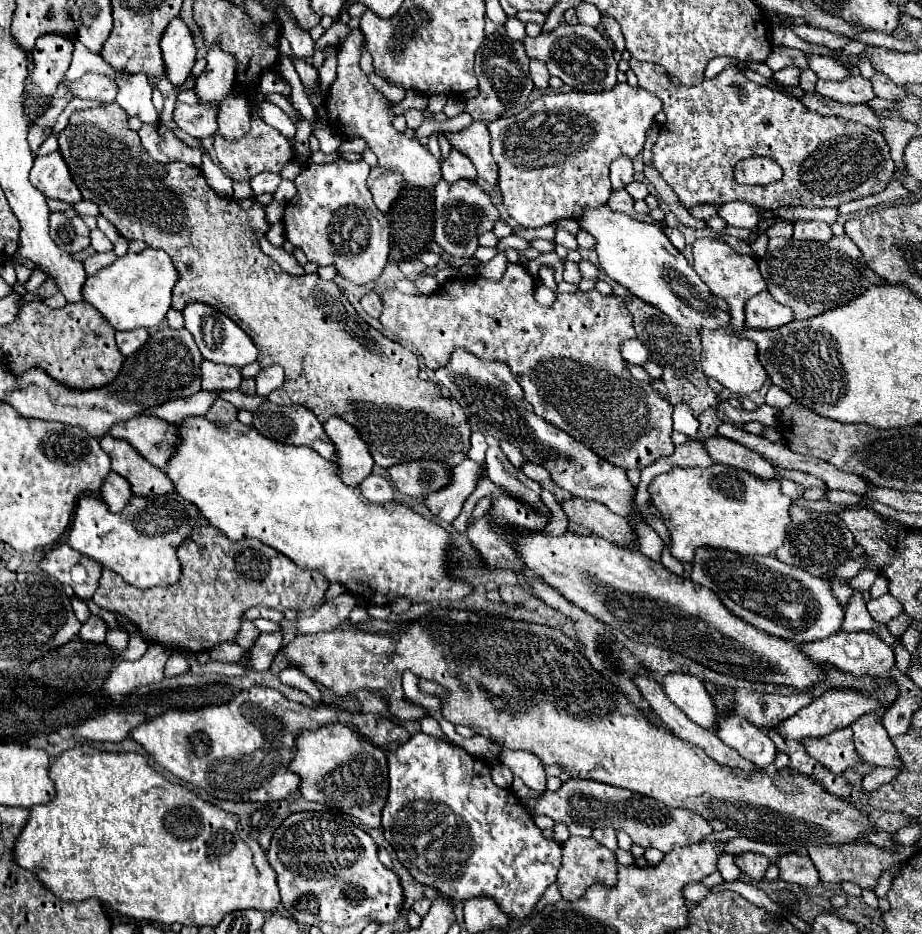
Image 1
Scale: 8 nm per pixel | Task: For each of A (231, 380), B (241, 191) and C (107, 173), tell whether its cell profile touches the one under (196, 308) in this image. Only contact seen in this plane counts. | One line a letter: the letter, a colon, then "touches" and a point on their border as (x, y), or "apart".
A: touches (222, 363)
B: apart
C: touches (230, 319)

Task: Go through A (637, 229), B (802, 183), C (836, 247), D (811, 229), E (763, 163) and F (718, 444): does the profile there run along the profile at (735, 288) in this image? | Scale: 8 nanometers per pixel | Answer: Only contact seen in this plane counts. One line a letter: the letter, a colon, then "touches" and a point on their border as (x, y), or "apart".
A: touches (702, 280)
B: apart
C: touches (761, 274)
D: apart
E: apart
F: apart

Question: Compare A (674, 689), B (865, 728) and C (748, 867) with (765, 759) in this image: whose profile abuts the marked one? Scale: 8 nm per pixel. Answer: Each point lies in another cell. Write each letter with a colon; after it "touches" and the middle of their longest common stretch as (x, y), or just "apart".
A: touches (716, 721)
B: apart
C: apart

